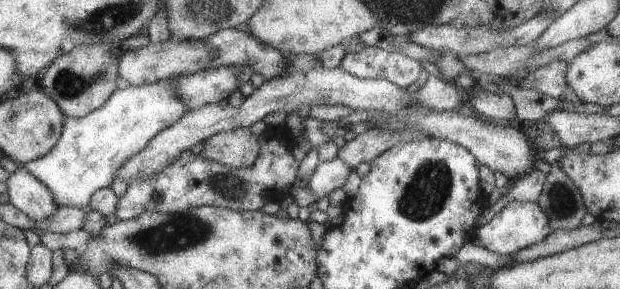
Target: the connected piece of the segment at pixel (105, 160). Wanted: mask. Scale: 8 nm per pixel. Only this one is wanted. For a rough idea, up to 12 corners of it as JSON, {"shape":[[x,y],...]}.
{"shape":[[174,76],[115,89],[21,167],[88,208],[189,110]]}

